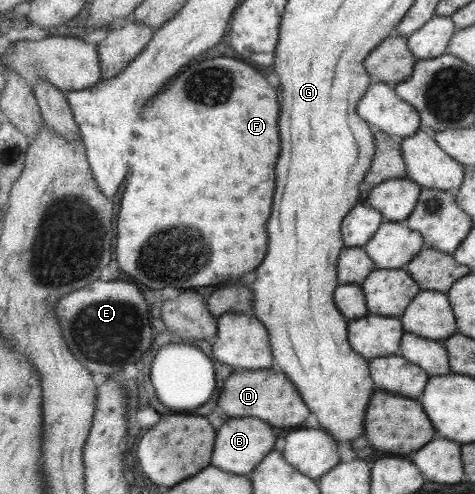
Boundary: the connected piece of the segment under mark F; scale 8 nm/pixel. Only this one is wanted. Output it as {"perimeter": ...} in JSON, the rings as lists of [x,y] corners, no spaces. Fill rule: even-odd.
{"perimeter":[[[213,57],[205,59],[201,63],[189,65],[185,71],[181,71],[175,79],[157,91],[152,99],[147,102],[143,111],[139,112],[137,121],[134,121],[133,131],[135,135],[130,139],[131,155],[129,161],[129,177],[125,191],[121,195],[121,205],[117,213],[117,239],[115,239],[115,261],[119,263],[119,269],[133,277],[135,281],[143,283],[149,289],[161,289],[161,287],[205,287],[213,283],[221,283],[227,279],[241,277],[243,273],[255,269],[267,251],[267,233],[265,223],[271,211],[271,197],[273,197],[273,167],[279,155],[279,135],[277,135],[277,115],[279,115],[279,101],[277,91],[271,87],[261,73],[257,73],[253,67],[231,59],[231,57]],[[149,131],[149,137],[143,137],[139,133]]]}

